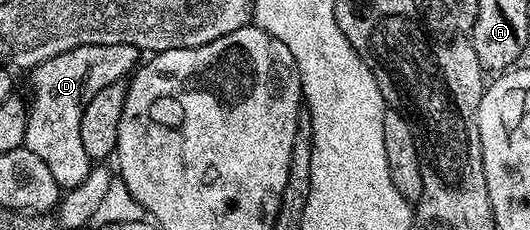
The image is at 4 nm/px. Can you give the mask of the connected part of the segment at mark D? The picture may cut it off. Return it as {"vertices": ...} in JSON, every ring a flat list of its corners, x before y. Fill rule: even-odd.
{"vertices":[[95,44,94,46,80,46,71,52,63,52,46,62,40,62,38,66,28,71,27,78,33,85,33,102,28,103,29,119,27,120,27,136,24,149,35,152,47,168,51,168,51,174,62,188,72,188,83,184,87,180,91,169,91,159,87,151,83,149,83,140,79,137,79,124,87,104,107,84,122,81,138,65,139,52,134,46,127,44]]}

